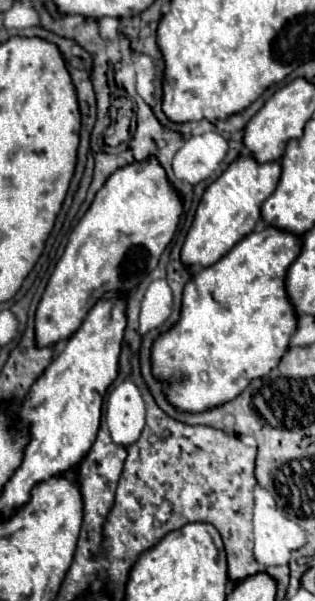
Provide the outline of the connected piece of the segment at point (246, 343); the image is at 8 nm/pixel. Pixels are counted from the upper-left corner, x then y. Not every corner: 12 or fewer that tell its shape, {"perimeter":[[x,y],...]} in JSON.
{"perimeter":[[267,226],[185,284],[151,346],[185,412],[277,366],[299,236]]}

